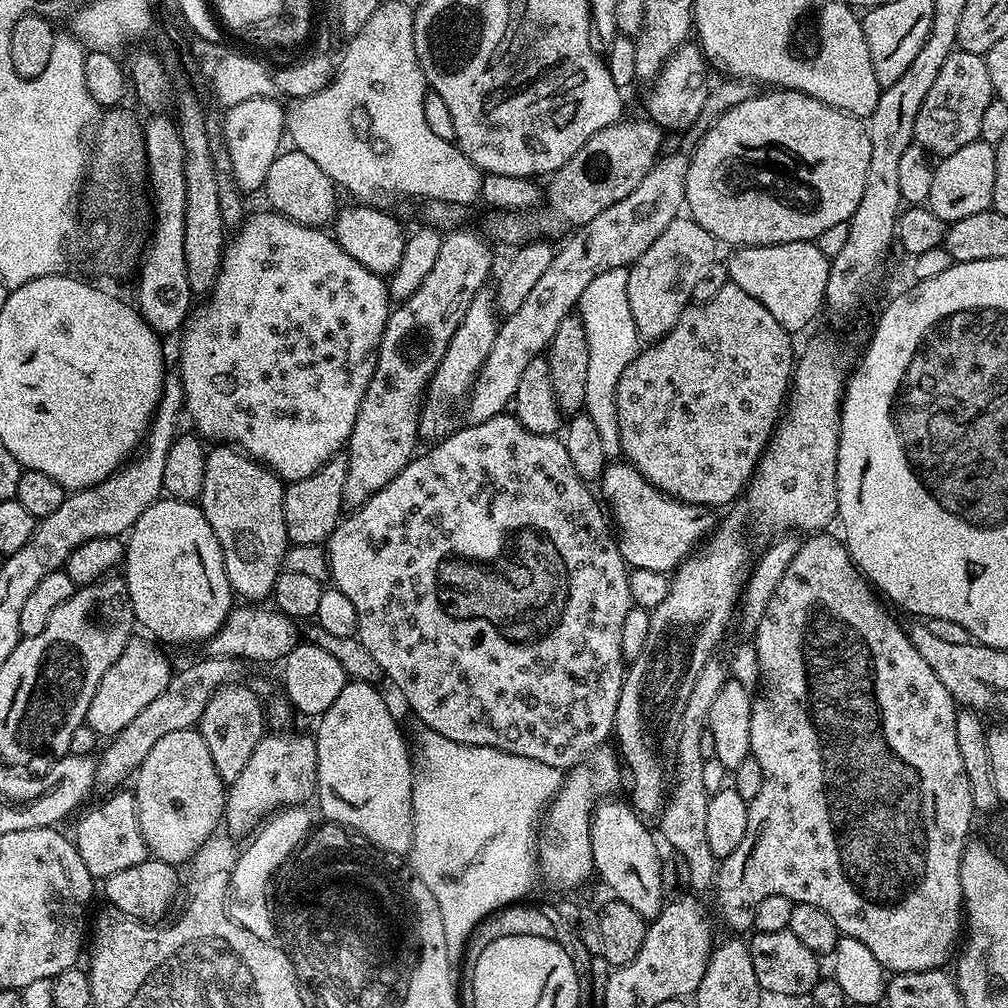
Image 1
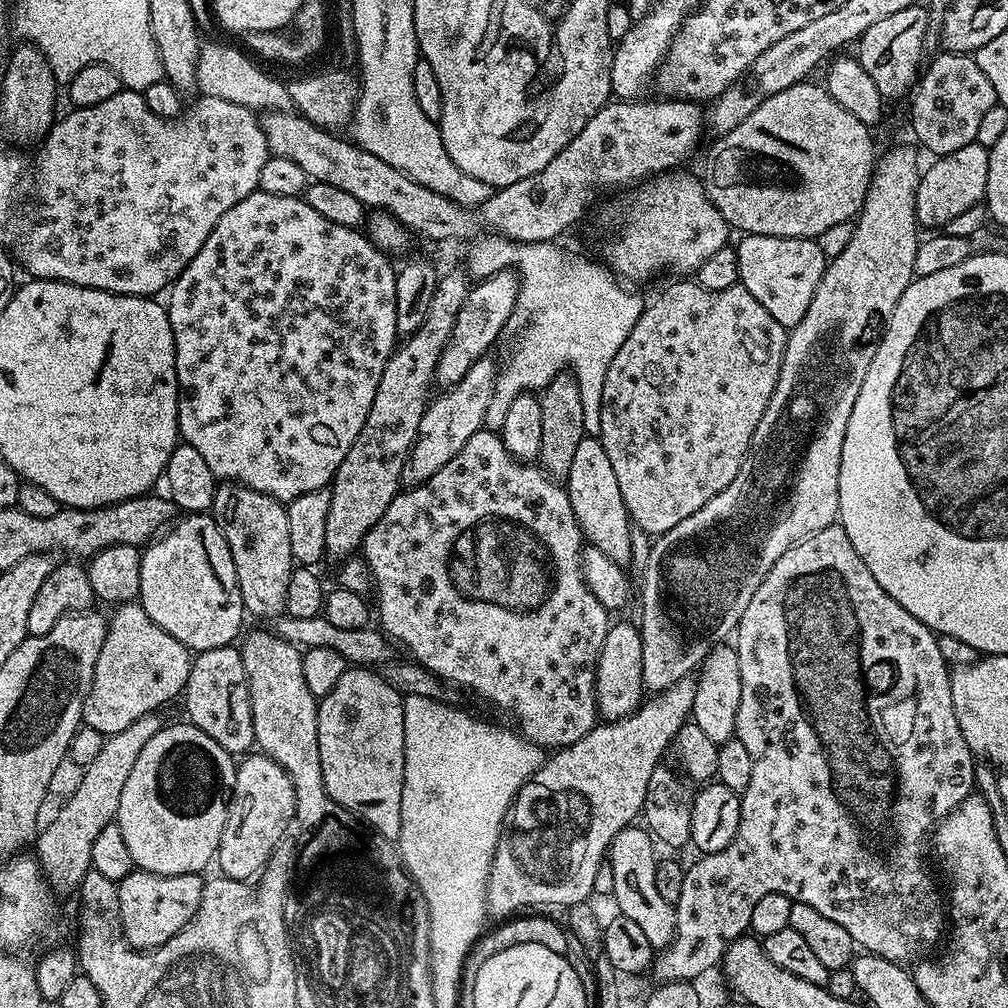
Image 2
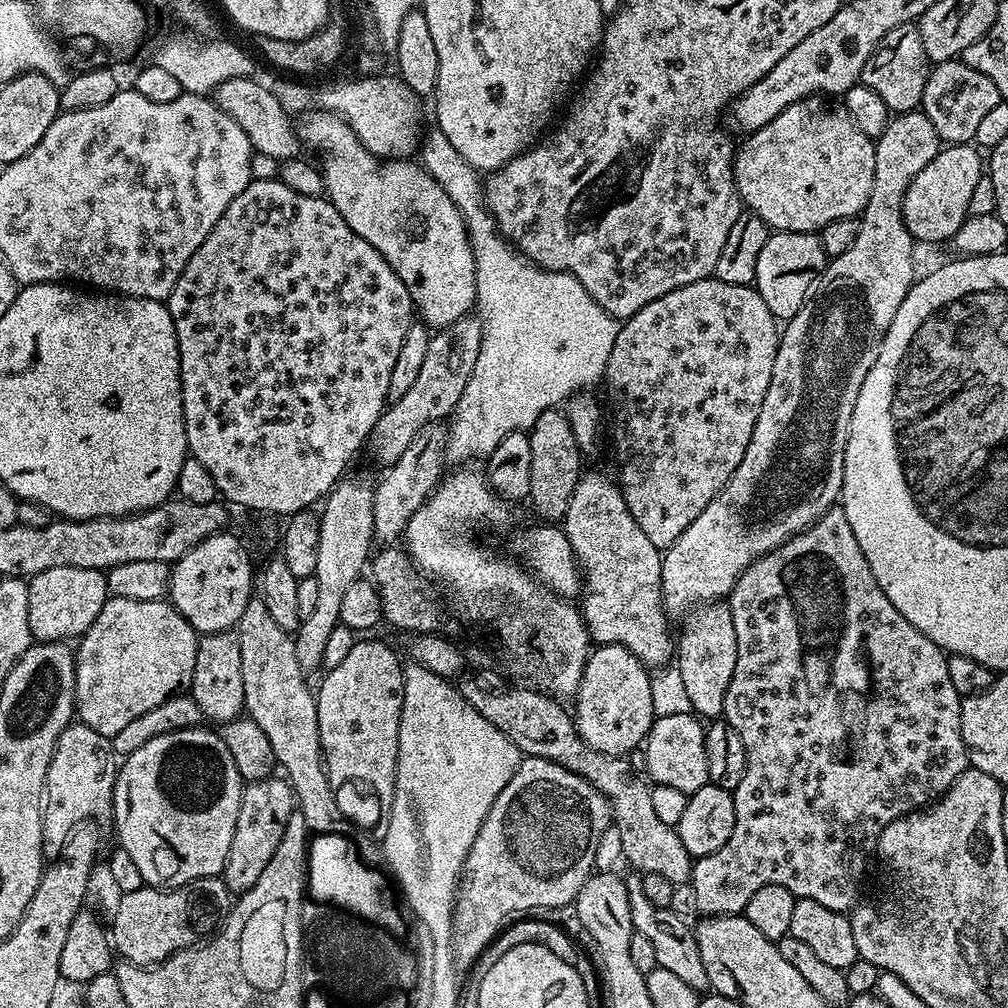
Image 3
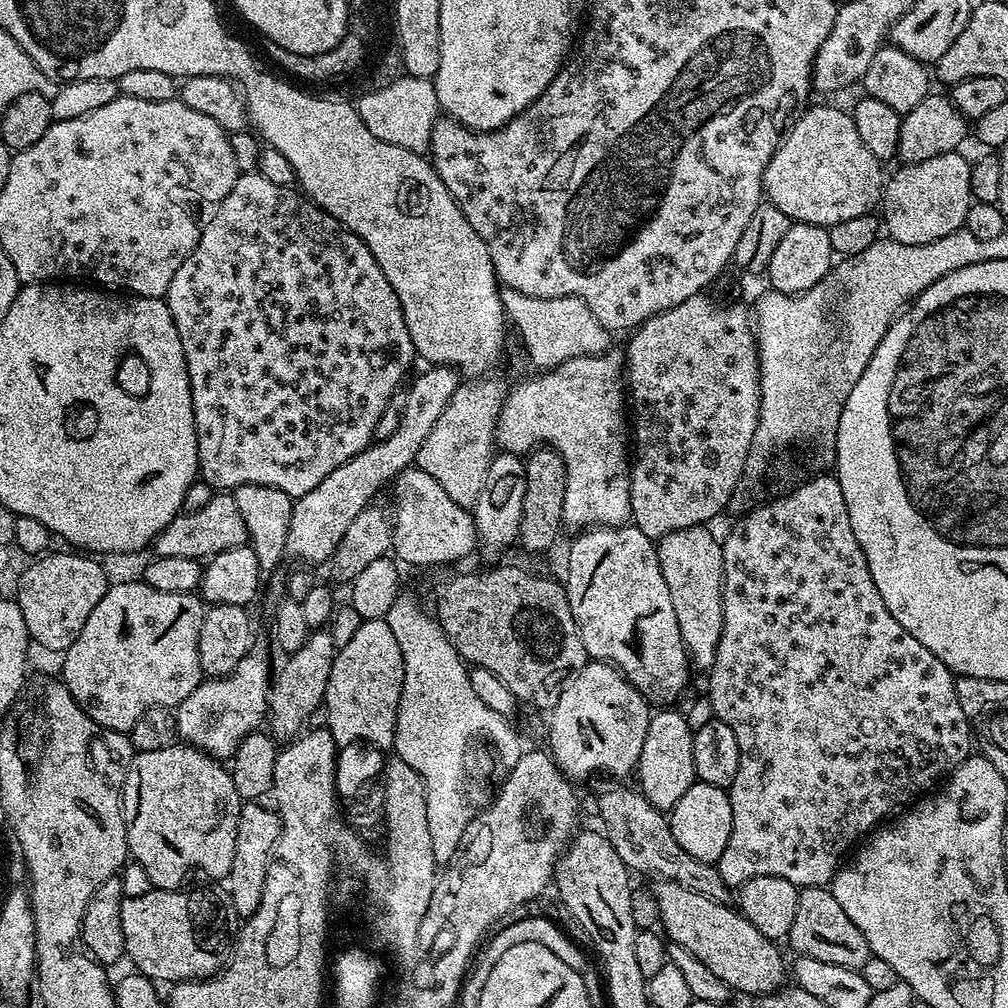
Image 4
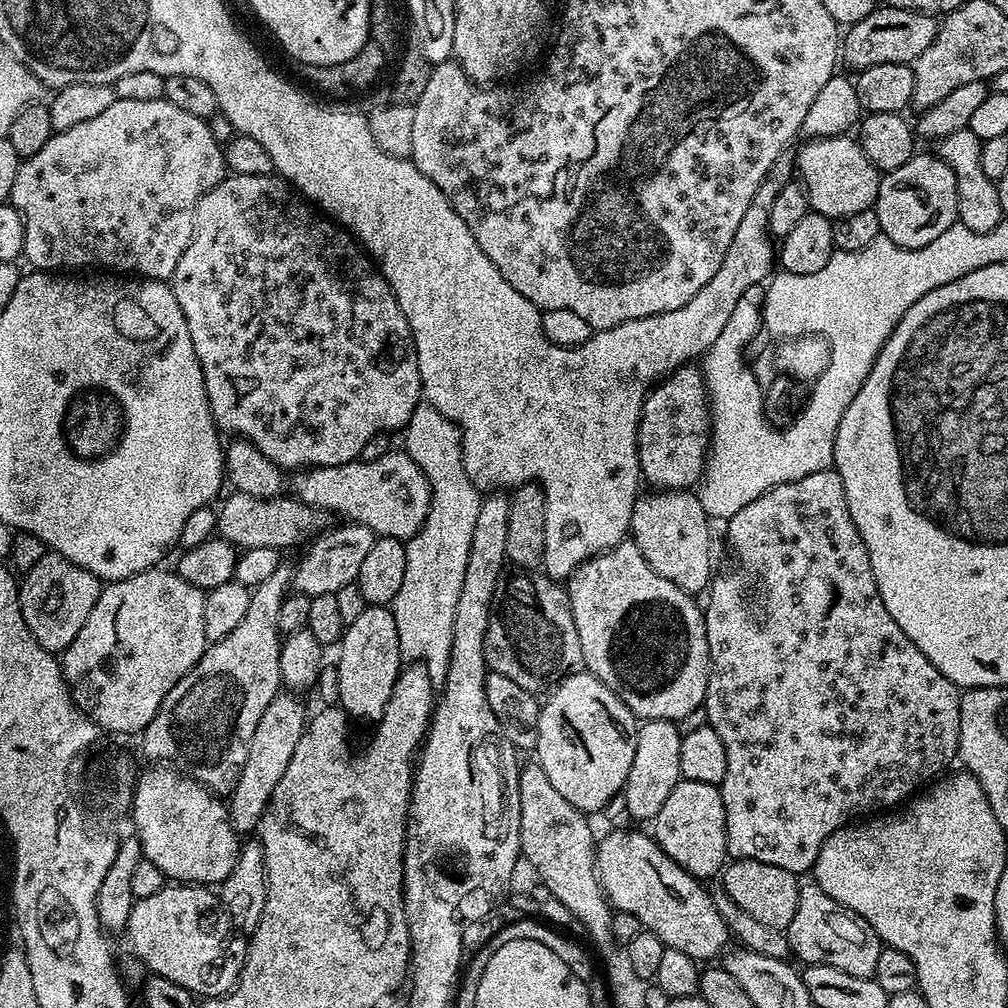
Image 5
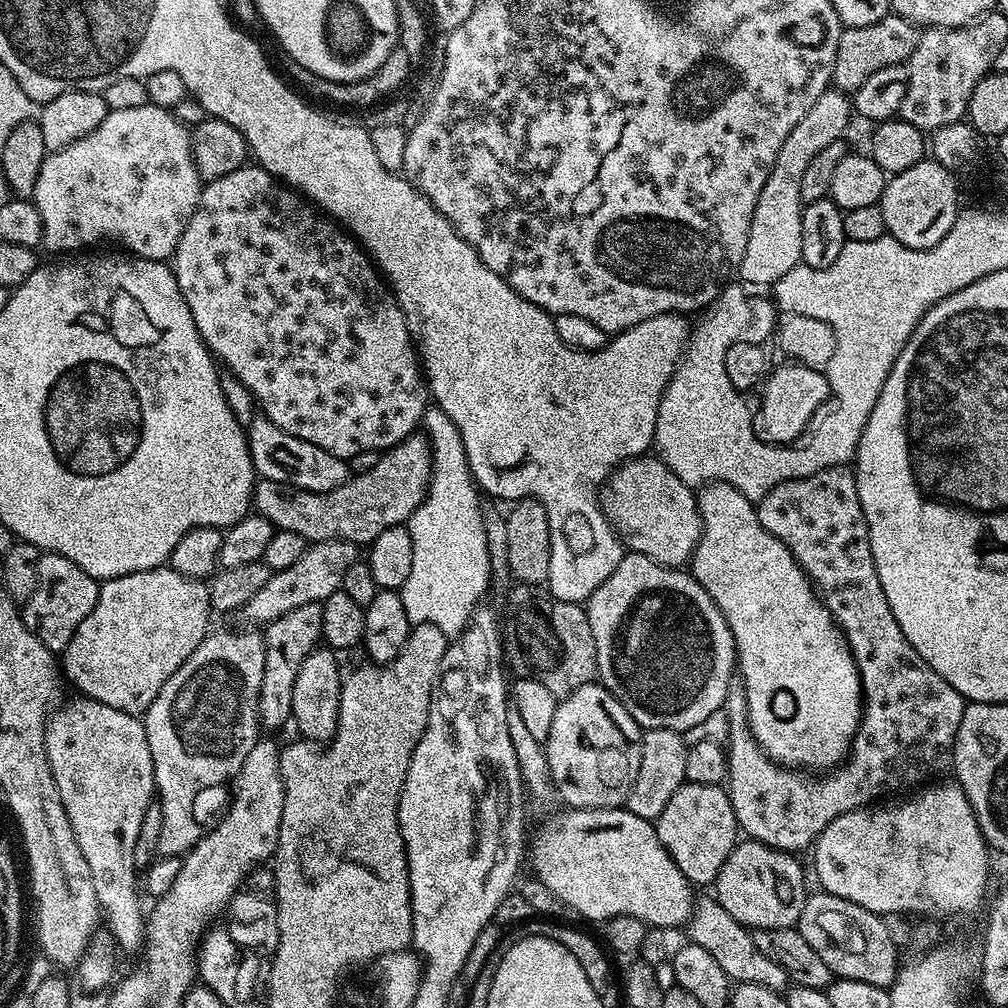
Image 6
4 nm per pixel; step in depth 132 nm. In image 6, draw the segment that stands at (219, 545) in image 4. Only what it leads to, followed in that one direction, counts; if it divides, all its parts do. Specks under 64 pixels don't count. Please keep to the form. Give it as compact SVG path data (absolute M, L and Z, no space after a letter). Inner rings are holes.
M413 434L399 440L392 448L387 449L378 458L377 464L374 465L374 470L370 470L361 476L352 476L342 486L338 486L338 490L326 490L325 492L311 492L310 490L302 490L301 488L292 488L288 484L282 482L270 482L269 480L257 479L256 486L252 490L252 503L255 511L259 515L265 516L276 529L290 534L298 534L305 542L319 542L322 540L345 540L357 546L367 546L372 543L374 538L378 538L378 534L382 534L382 530L390 530L390 526L398 526L399 524L407 525L408 519L414 514L414 510L418 510L418 506L428 494L430 486L430 478L432 477L432 447L428 444L428 437L423 434Z

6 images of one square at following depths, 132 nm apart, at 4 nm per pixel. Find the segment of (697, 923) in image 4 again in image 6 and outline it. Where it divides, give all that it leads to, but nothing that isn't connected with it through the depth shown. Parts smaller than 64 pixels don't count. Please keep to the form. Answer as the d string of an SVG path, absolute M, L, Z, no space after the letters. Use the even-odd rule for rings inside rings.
M627 807L618 808L568 808L563 810L554 817L551 822L545 824L544 828L540 828L536 832L536 837L530 840L530 860L532 856L532 868L535 879L543 883L547 890L557 895L558 898L577 911L580 918L585 920L597 920L603 922L614 918L615 916L629 916L630 918L638 918L643 924L647 924L649 928L684 928L688 920L692 917L692 906L694 903L693 885L688 883L687 878L682 874L682 870L678 870L678 866L674 862L674 858L670 858L670 854L666 850L666 846L662 846L662 842L656 833L656 825L646 818L638 818L638 814L629 812Z

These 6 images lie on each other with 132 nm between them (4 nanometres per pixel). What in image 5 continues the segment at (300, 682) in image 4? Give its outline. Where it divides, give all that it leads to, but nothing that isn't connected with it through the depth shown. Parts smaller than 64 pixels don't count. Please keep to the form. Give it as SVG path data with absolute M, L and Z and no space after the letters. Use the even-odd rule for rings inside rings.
M281 691L266 706L262 719L254 730L254 738L250 738L250 754L246 754L246 762L235 788L230 793L230 811L232 824L237 833L252 832L261 827L267 813L272 795L282 782L282 774L286 774L286 766L290 766L290 758L294 758L294 750L310 723L310 712L304 709L299 695L291 691Z

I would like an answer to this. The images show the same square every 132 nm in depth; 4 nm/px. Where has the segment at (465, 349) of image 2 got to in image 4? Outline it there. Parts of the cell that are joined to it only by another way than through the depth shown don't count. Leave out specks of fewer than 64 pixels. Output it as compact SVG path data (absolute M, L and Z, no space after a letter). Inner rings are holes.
M428 366L425 369L416 381L413 379L407 385L408 397L402 400L402 422L390 438L369 444L354 454L354 458L342 462L338 470L330 470L330 474L310 490L310 494L295 497L284 551L289 561L300 560L296 562L304 566L327 565L334 550L338 550L338 542L342 542L342 534L346 534L350 522L354 522L354 518L375 501L372 499L380 487L391 485L399 472L415 465L418 450L422 450L422 442L426 442L426 434L434 430L434 422L438 422L442 410L446 410L454 390L462 382L460 373L454 368Z

